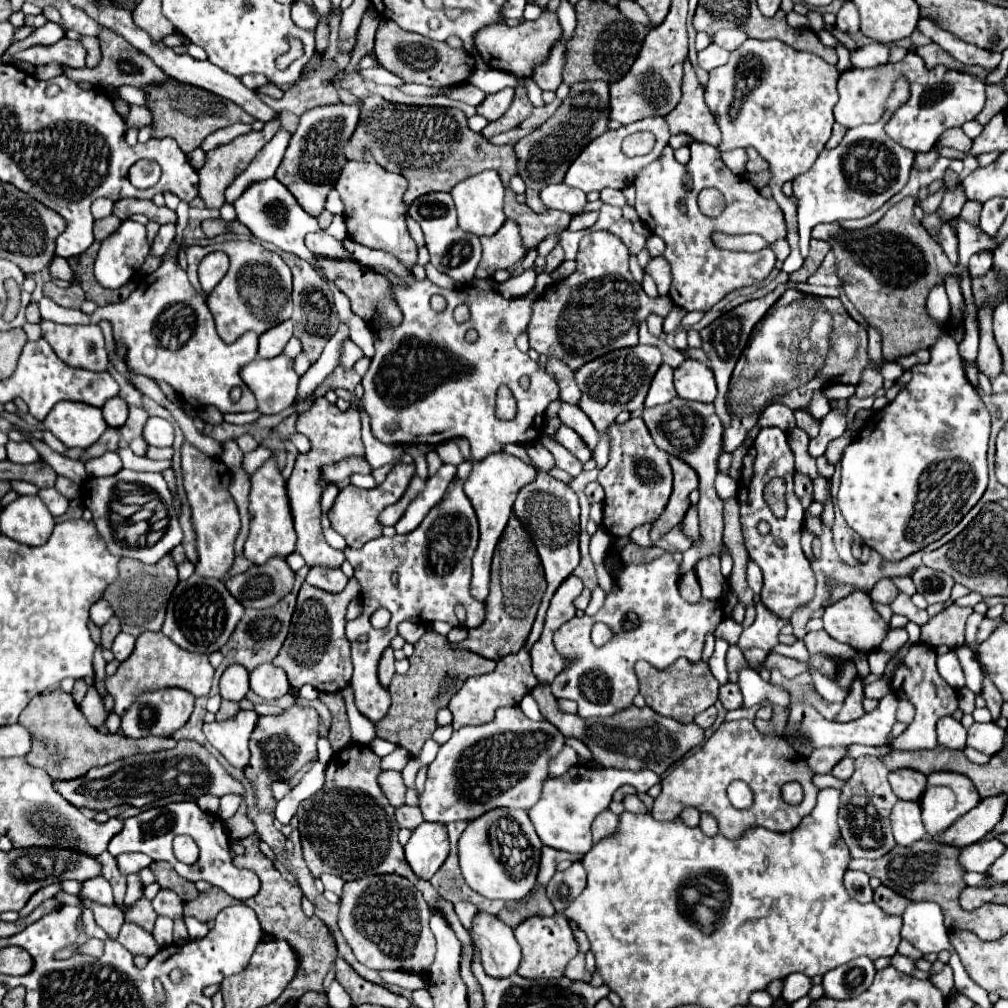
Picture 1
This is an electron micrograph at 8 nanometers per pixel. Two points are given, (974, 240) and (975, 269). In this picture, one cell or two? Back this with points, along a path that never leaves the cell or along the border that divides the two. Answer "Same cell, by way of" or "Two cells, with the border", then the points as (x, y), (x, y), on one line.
Two cells, with the border (970, 259), (972, 255), (975, 255), (976, 253), (985, 250), (993, 252)

